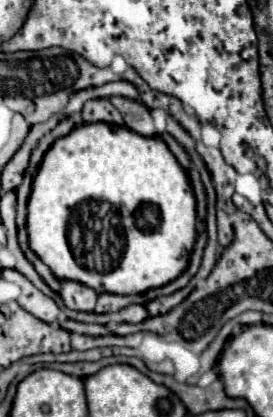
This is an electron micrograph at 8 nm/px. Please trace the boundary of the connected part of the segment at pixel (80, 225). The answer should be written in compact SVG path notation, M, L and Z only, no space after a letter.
M106 123L80 125L80 127L72 129L66 137L60 137L48 149L48 153L42 159L42 165L38 169L34 183L32 183L32 193L28 199L28 239L30 239L32 251L52 269L52 273L58 279L80 281L80 283L92 287L96 293L116 293L116 295L146 293L148 289L168 285L188 267L188 259L190 259L190 253L192 253L192 247L196 241L196 197L194 197L194 189L188 183L186 171L180 167L180 163L176 161L176 157L172 155L172 151L166 147L166 143L160 137L142 137L124 125L122 127L106 125Z

